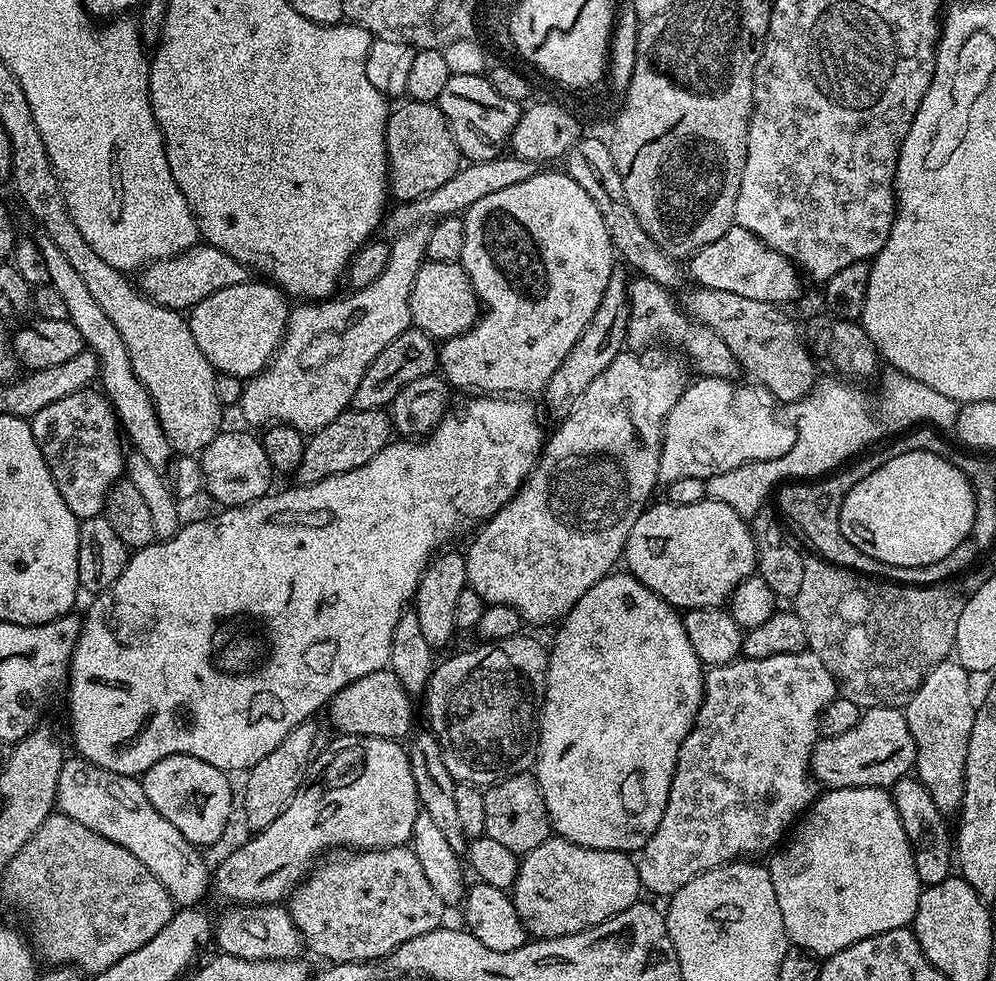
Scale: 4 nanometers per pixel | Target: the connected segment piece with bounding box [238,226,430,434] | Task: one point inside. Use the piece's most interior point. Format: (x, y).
(328, 346)

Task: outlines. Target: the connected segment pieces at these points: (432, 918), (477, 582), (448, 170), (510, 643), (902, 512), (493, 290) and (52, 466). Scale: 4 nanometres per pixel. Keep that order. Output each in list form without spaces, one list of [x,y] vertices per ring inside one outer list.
[[[411,847],[348,850],[345,853],[345,856],[334,857],[320,869],[317,867],[310,878],[292,889],[286,901],[288,914],[300,931],[301,941],[307,951],[309,948],[314,955],[321,956],[324,962],[334,964],[380,962],[410,938],[418,938],[418,934],[426,934],[445,923],[446,906],[431,888],[418,862],[418,854],[414,854]]]
[[[632,350],[619,352],[614,362],[586,386],[582,398],[578,398],[567,416],[555,425],[556,433],[547,437],[535,470],[516,497],[484,521],[471,537],[472,545],[463,553],[468,587],[484,599],[485,605],[510,606],[518,610],[525,625],[555,625],[568,615],[586,590],[621,563],[626,538],[630,538],[634,522],[638,522],[644,509],[649,507],[652,491],[660,480],[664,423],[686,387],[683,363],[648,361],[640,356],[643,355]]]
[[[409,99],[401,108],[393,107],[384,131],[388,155],[388,190],[396,202],[422,198],[430,190],[438,190],[442,182],[450,182],[462,167],[462,157],[452,137],[450,126],[435,104]]]
[[[521,634],[505,640],[484,642],[481,648],[460,652],[432,669],[426,689],[431,735],[440,743],[446,770],[461,784],[491,786],[507,776],[527,773],[536,762],[536,743],[540,741],[540,708],[548,677],[549,649],[532,636]]]
[[[913,446],[906,454],[892,456],[890,462],[882,462],[874,474],[866,474],[858,486],[846,494],[840,511],[840,532],[851,544],[858,546],[862,554],[870,554],[890,566],[930,566],[961,547],[964,540],[977,527],[974,514],[974,490],[958,466],[940,455],[929,452],[927,447]]]
[[[564,170],[559,172],[537,171],[535,176],[526,178],[526,182],[517,182],[514,186],[506,186],[506,190],[498,190],[495,194],[486,194],[479,202],[474,202],[468,211],[463,213],[466,243],[462,245],[462,258],[466,274],[472,283],[472,289],[481,302],[483,312],[473,328],[463,332],[461,336],[452,336],[443,341],[438,348],[438,368],[443,379],[447,380],[453,389],[461,388],[464,394],[511,394],[516,398],[532,398],[543,393],[548,387],[554,372],[566,362],[566,354],[574,350],[578,338],[586,330],[590,318],[594,318],[594,310],[598,310],[598,302],[602,302],[602,294],[606,294],[606,282],[610,282],[610,274],[614,267],[614,249],[612,238],[607,232],[602,213],[595,205],[593,198]]]
[[[99,391],[75,392],[30,417],[34,442],[46,458],[46,466],[77,520],[88,520],[105,511],[108,492],[126,472],[126,452],[120,449],[122,432],[108,397]]]

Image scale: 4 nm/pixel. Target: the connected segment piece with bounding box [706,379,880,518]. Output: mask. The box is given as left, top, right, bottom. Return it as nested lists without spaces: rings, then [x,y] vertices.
[[[821,379],[815,389],[808,393],[803,400],[796,401],[794,411],[800,417],[794,420],[796,430],[796,445],[789,450],[782,458],[773,460],[759,460],[738,466],[734,470],[726,470],[726,474],[711,476],[706,482],[706,496],[709,500],[726,502],[730,510],[734,510],[739,516],[750,518],[762,510],[762,506],[769,503],[768,495],[775,493],[778,486],[788,481],[799,482],[809,478],[820,478],[841,466],[847,465],[853,458],[859,457],[865,451],[864,448],[871,440],[880,436],[880,424],[872,417],[872,408],[868,400],[856,388],[851,388],[851,383],[836,380]]]

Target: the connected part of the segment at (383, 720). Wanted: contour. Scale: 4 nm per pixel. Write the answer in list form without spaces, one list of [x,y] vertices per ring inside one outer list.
[[[391,670],[366,674],[332,696],[326,705],[326,720],[337,733],[345,736],[381,736],[387,740],[400,740],[413,731],[412,700]]]

